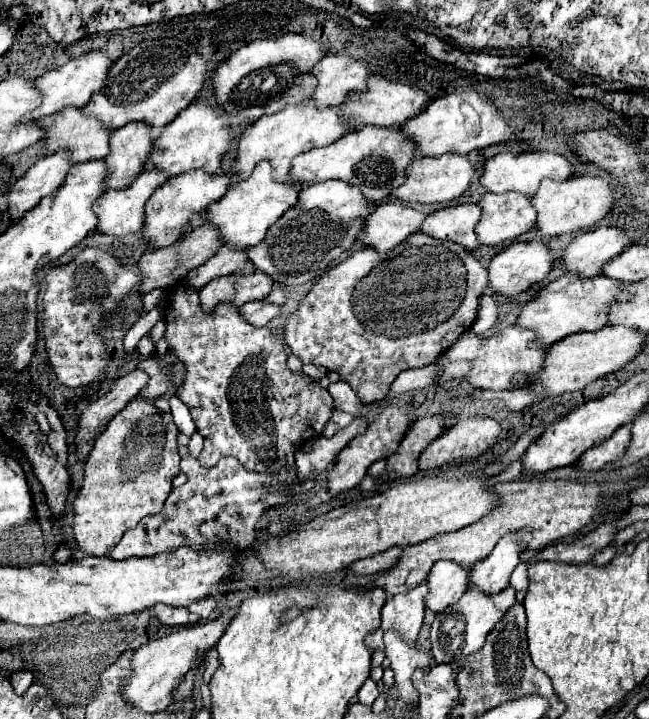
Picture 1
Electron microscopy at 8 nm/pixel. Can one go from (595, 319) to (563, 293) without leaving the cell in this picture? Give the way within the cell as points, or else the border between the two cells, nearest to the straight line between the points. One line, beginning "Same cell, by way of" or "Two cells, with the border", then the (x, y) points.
Same cell, by way of (572, 314)

